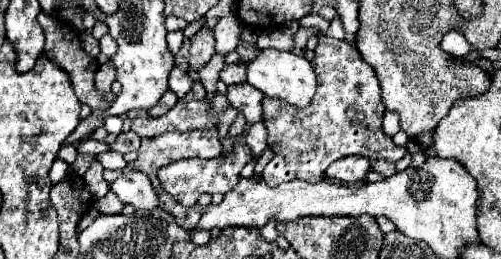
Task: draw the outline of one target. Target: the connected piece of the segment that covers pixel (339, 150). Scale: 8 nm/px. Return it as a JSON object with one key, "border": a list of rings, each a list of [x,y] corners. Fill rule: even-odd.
{"border":[[[320,38],[320,44],[314,50],[314,68],[318,68],[318,92],[310,106],[296,110],[294,106],[270,100],[262,100],[262,122],[268,130],[268,148],[274,152],[274,158],[264,168],[264,182],[280,184],[290,180],[320,182],[326,166],[330,162],[360,154],[370,160],[390,160],[398,162],[406,148],[394,146],[392,138],[382,134],[382,116],[384,104],[380,94],[380,84],[374,70],[364,64],[360,54],[352,54],[342,40]]]}

